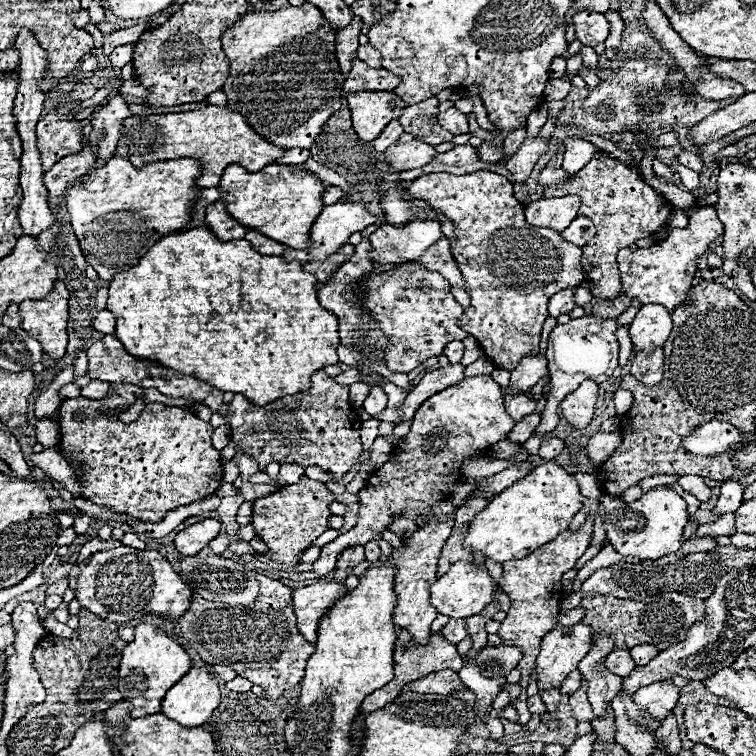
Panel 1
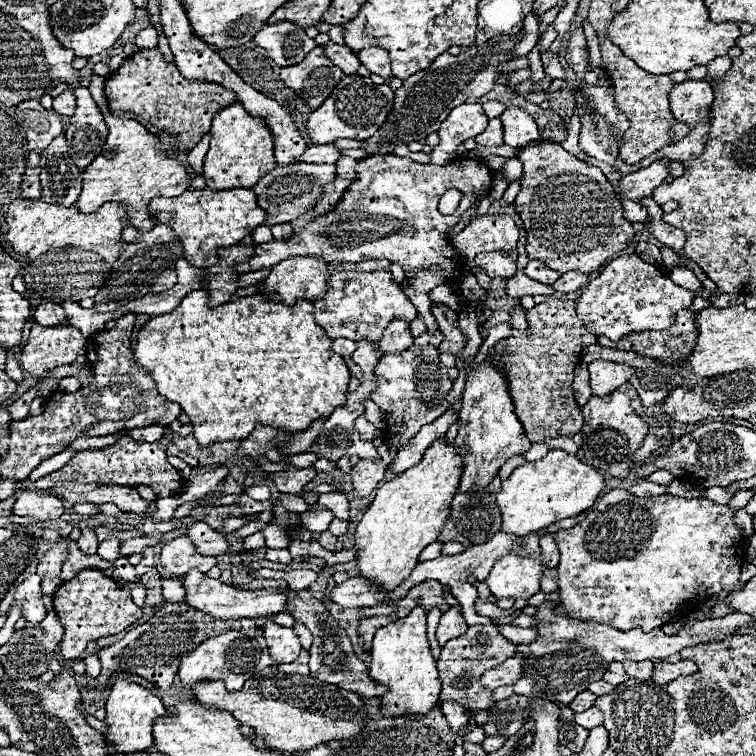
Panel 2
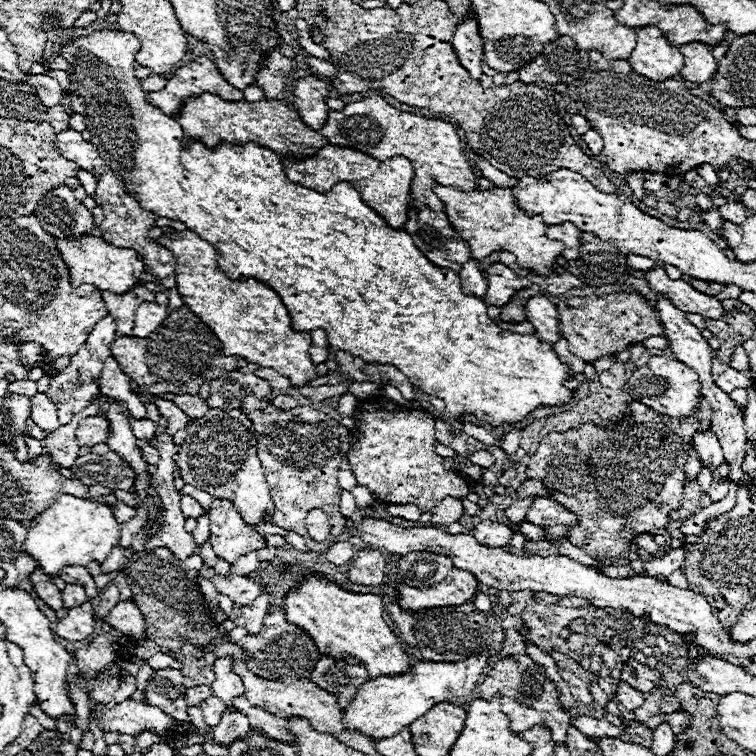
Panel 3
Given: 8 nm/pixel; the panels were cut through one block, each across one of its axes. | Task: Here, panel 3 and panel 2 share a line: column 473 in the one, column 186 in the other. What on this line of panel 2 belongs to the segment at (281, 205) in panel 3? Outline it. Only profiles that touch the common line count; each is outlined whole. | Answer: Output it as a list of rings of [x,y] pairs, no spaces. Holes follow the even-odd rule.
[[[194,290],[190,292],[180,306],[170,312],[170,314],[162,314],[156,318],[150,318],[138,332],[138,342],[134,346],[134,360],[140,368],[144,368],[148,372],[148,376],[156,382],[156,390],[162,398],[166,398],[168,402],[176,402],[182,406],[182,410],[186,412],[186,416],[190,418],[190,424],[194,426],[194,438],[202,444],[214,444],[214,442],[224,442],[224,440],[242,440],[246,438],[246,434],[250,434],[250,430],[254,430],[254,426],[258,424],[266,424],[266,426],[278,426],[280,430],[292,430],[292,432],[302,432],[306,430],[314,420],[318,418],[328,418],[334,408],[342,406],[342,402],[346,402],[346,392],[348,392],[348,380],[350,380],[350,370],[346,366],[346,362],[342,360],[340,354],[332,354],[330,350],[332,340],[326,336],[326,332],[322,330],[322,326],[316,324],[314,320],[314,306],[308,300],[296,300],[292,306],[286,306],[282,302],[274,302],[272,298],[268,298],[266,294],[252,294],[252,296],[244,296],[244,298],[236,298],[234,302],[226,302],[218,308],[210,308],[208,306],[208,290]]]

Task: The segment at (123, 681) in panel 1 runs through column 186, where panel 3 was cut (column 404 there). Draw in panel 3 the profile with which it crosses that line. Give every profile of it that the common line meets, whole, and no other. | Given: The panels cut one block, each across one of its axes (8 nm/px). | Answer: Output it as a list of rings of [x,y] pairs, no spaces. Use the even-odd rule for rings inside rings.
[[[308,574],[300,580],[300,584],[296,588],[290,588],[286,598],[284,598],[284,614],[288,622],[294,622],[296,626],[302,626],[302,630],[306,630],[318,646],[320,654],[330,654],[334,658],[342,658],[346,662],[362,662],[362,666],[366,666],[370,678],[378,678],[378,676],[394,676],[394,674],[404,674],[410,664],[408,658],[398,642],[398,636],[392,632],[392,628],[388,628],[386,620],[382,618],[384,614],[384,604],[382,598],[376,594],[356,594],[356,592],[348,592],[342,586],[330,582],[328,578],[324,578],[322,574]]]

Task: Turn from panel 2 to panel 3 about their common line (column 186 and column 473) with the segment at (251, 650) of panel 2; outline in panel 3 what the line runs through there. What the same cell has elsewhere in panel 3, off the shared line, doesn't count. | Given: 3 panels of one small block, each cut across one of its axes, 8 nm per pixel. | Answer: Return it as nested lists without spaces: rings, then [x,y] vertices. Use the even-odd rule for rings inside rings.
[[[484,650],[482,654],[462,662],[416,662],[406,674],[372,678],[358,688],[358,694],[348,704],[346,726],[354,726],[354,730],[366,730],[366,734],[370,734],[374,740],[380,740],[410,726],[438,702],[462,706],[462,698],[472,696],[478,678],[488,666],[488,658],[490,654]]]

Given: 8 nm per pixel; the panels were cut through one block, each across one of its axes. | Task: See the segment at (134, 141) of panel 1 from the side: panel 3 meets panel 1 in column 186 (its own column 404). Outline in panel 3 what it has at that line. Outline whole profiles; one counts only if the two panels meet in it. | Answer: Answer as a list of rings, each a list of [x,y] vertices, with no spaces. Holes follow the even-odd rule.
[[[372,96],[364,100],[356,100],[346,104],[342,110],[330,110],[326,124],[318,130],[326,140],[334,146],[354,148],[380,162],[386,162],[394,156],[404,156],[414,166],[414,178],[410,194],[414,200],[432,208],[434,212],[442,212],[442,200],[432,192],[432,182],[440,182],[442,186],[452,186],[456,190],[476,190],[478,174],[470,166],[470,160],[462,152],[462,142],[452,124],[444,120],[432,120],[424,116],[416,116],[410,112],[402,112],[390,106],[382,96]]]

